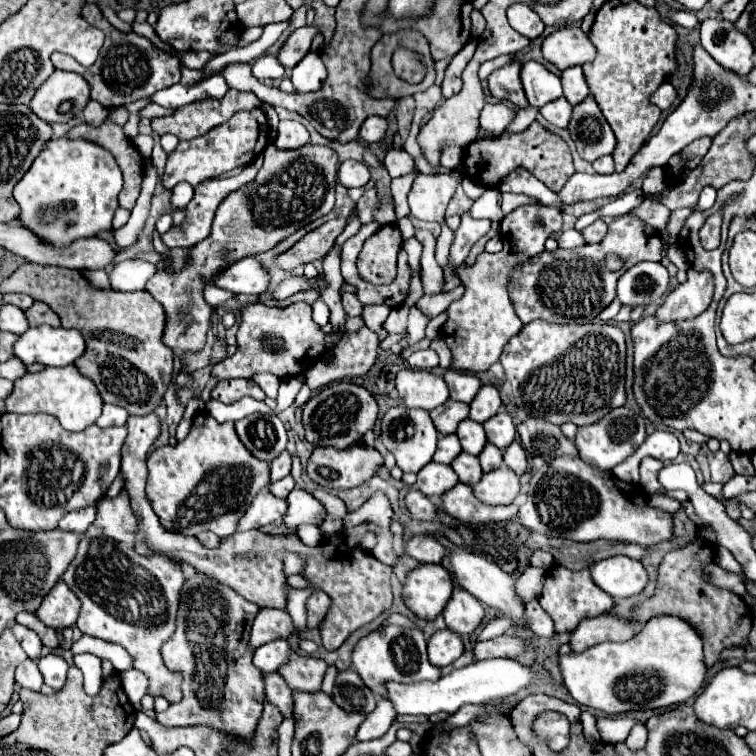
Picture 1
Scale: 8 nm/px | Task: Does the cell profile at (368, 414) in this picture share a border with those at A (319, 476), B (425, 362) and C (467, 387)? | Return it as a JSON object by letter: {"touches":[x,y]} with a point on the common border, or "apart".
{"A":{"touches":[339,448]},"B":"apart","C":"apart"}

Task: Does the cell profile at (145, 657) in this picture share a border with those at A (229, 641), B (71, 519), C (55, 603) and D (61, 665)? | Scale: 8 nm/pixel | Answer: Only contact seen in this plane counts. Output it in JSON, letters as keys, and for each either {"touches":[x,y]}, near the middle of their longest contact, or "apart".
{"A":{"touches":[167,640]},"B":{"touches":[93,520]},"C":{"touches":[76,596]},"D":"apart"}

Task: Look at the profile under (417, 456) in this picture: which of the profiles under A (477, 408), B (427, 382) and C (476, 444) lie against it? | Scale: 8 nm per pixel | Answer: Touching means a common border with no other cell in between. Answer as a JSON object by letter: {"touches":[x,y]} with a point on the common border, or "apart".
{"A":"apart","B":{"touches":[413,408]},"C":"apart"}

